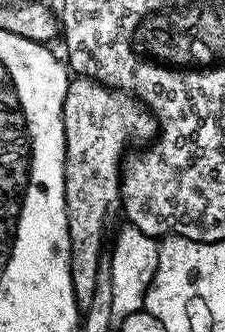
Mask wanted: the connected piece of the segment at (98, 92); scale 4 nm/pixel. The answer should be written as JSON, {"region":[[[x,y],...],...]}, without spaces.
{"region":[[[84,75],[70,80],[61,118],[65,132],[65,210],[71,287],[78,306],[84,307],[95,296],[95,283],[103,268],[101,252],[104,254],[107,249],[105,224],[109,221],[109,212],[121,204],[121,170],[127,153],[125,144],[132,133],[152,138],[158,132],[158,122],[153,113],[138,104],[130,94],[111,89]]]}

